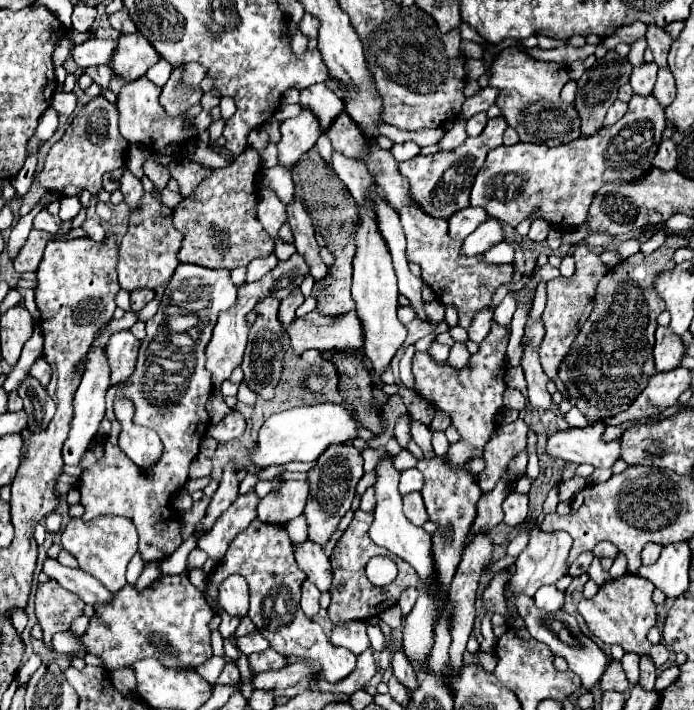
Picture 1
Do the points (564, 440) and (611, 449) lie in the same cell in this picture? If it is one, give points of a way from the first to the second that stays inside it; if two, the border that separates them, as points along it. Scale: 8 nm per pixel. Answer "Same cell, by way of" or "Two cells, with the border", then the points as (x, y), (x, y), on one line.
Same cell, by way of (588, 448)

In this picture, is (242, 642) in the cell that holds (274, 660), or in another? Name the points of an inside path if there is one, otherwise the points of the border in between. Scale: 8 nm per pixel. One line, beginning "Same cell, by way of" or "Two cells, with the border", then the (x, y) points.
Two cells, with the border (249, 657), (252, 654), (266, 651), (267, 649), (269, 649), (270, 646)

